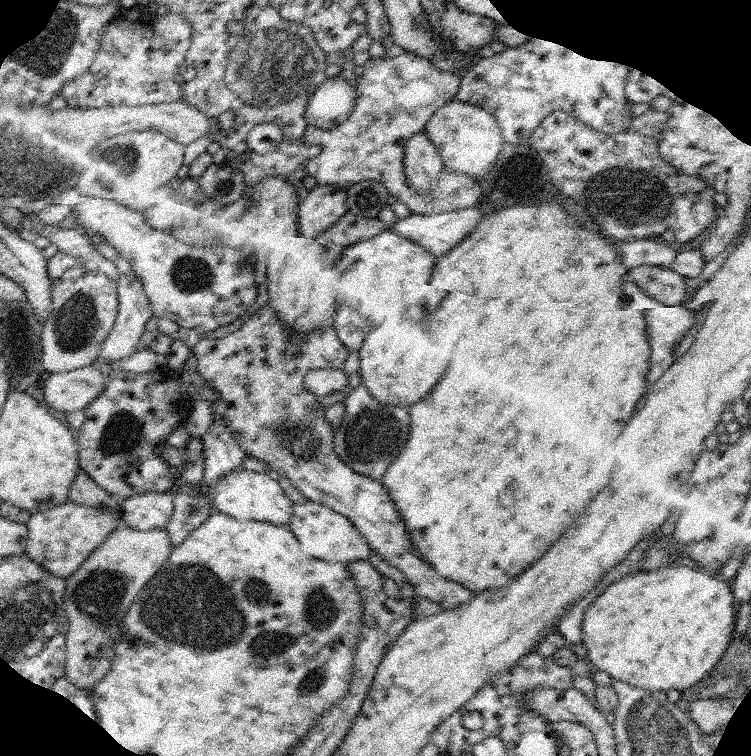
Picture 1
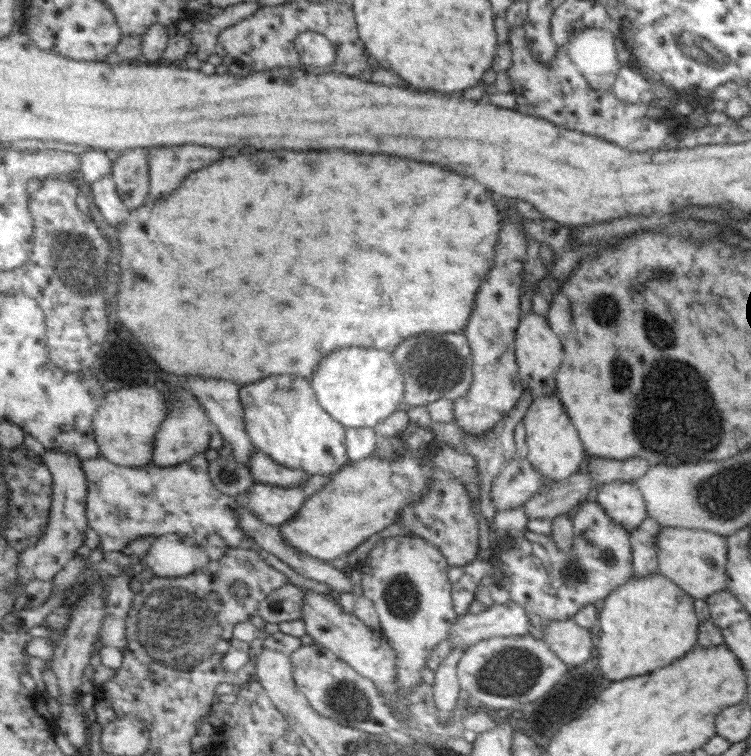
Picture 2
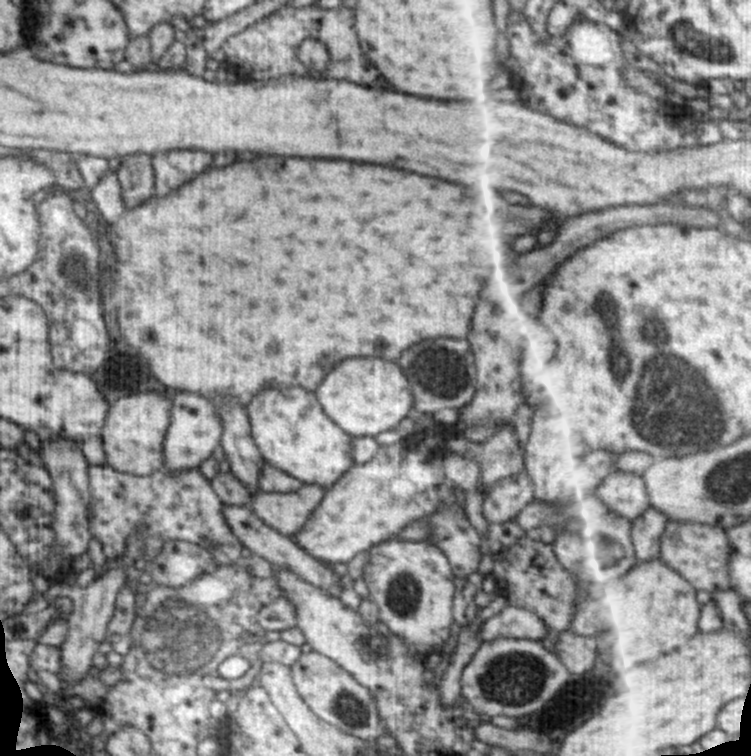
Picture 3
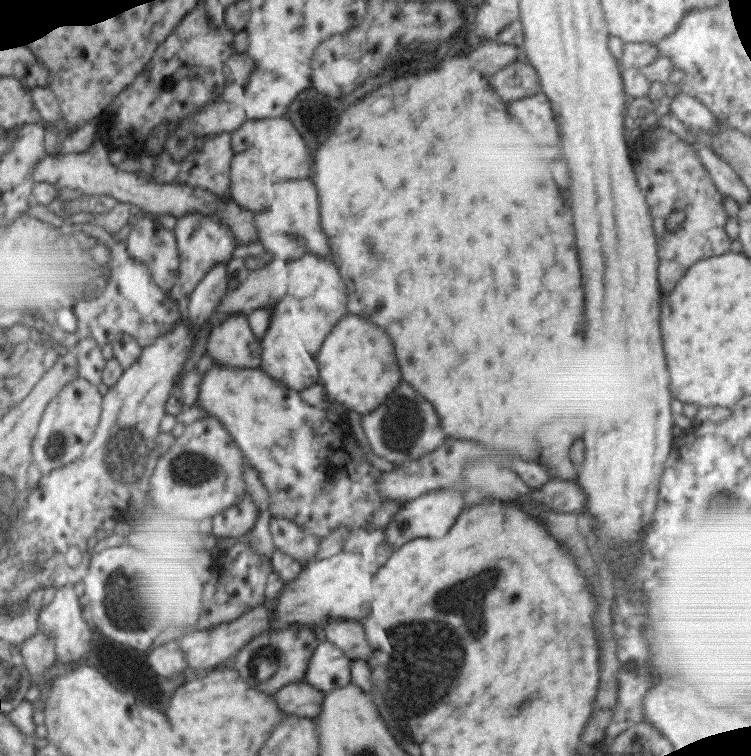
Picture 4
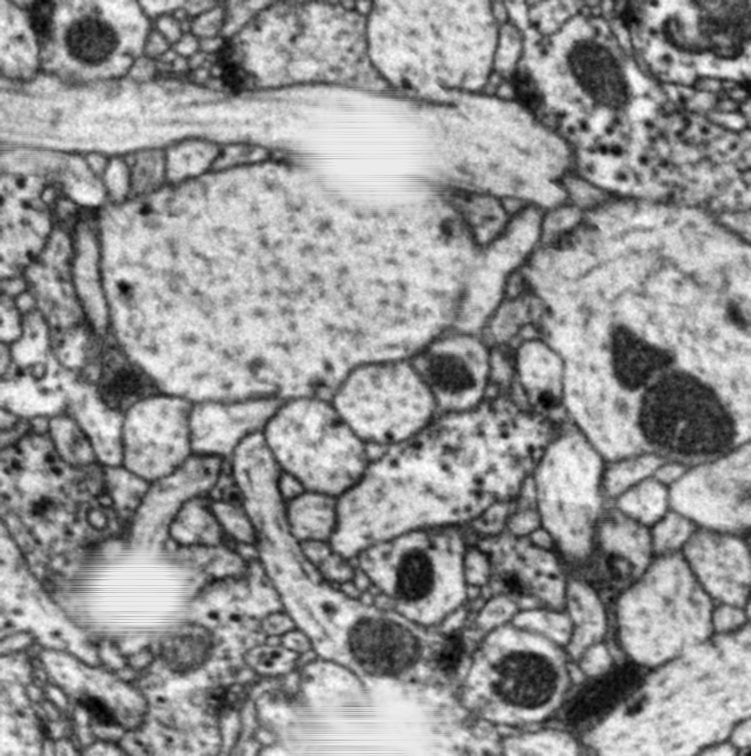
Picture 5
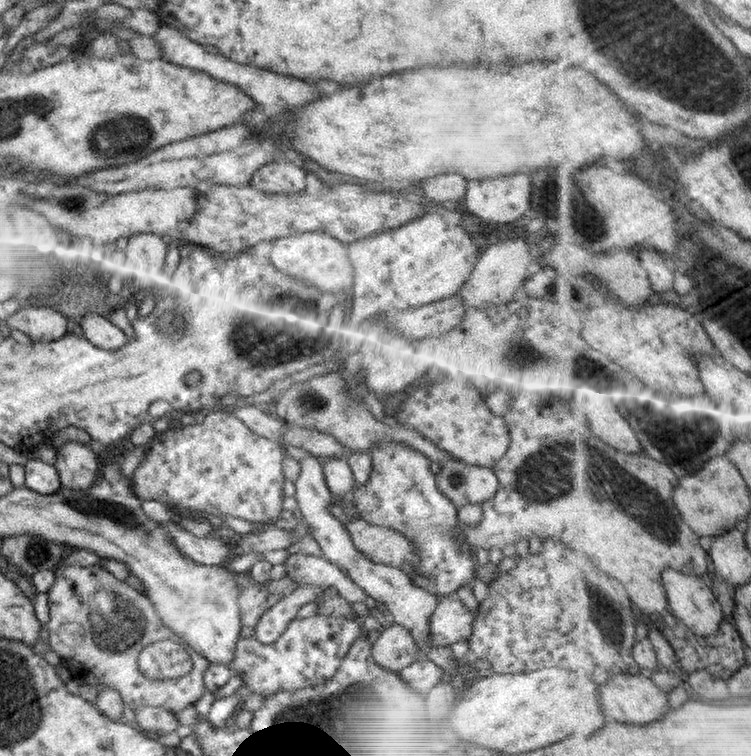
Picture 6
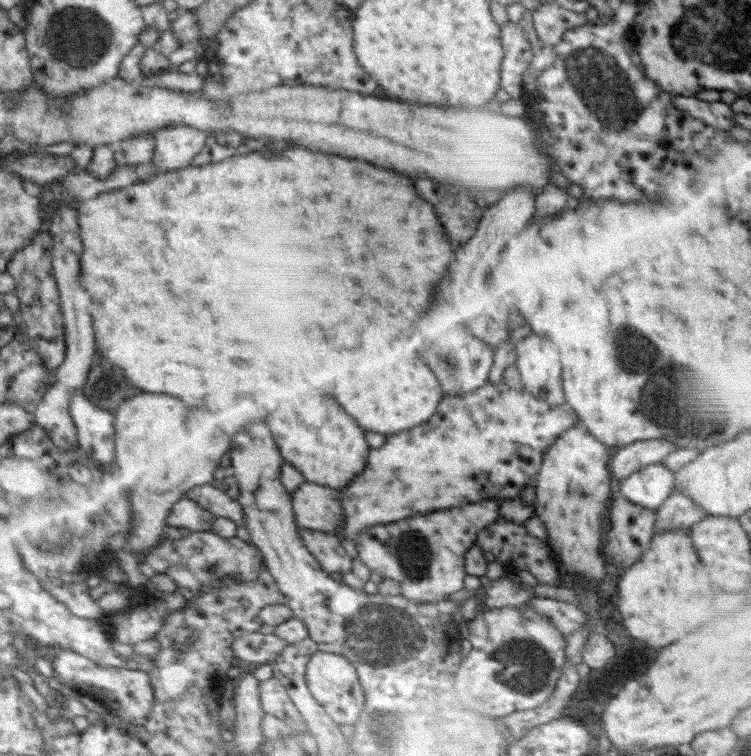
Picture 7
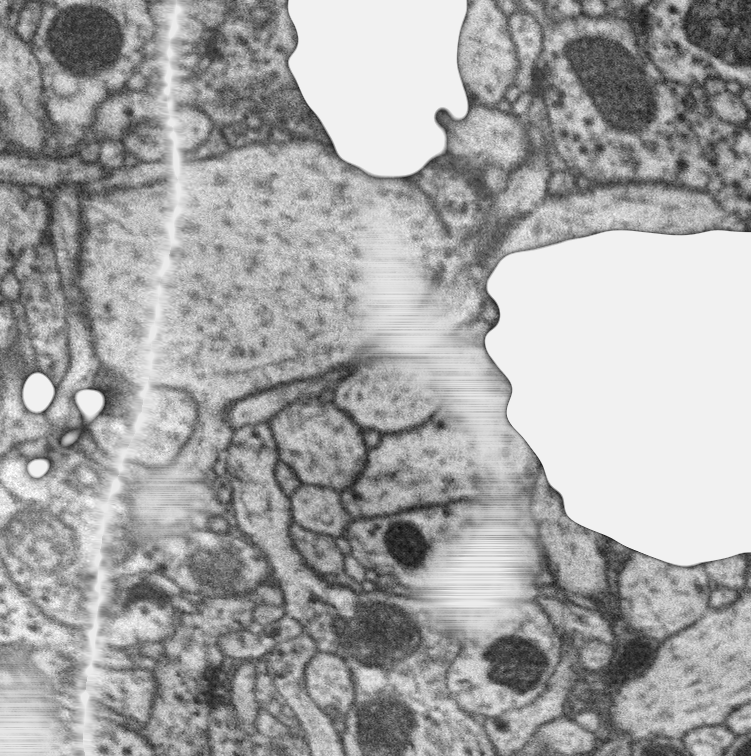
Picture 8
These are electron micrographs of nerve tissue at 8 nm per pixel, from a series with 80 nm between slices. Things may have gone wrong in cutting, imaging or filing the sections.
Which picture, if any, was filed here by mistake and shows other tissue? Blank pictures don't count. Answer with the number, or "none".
6

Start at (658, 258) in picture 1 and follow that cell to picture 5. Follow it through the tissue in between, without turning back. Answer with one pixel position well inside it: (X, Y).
(118, 177)

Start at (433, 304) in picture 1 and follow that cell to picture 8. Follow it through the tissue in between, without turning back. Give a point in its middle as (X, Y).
(327, 448)

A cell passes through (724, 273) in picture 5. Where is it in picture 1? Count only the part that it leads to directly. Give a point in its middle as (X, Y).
(238, 643)

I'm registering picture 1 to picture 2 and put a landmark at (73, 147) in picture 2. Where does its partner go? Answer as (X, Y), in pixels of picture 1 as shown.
(721, 256)

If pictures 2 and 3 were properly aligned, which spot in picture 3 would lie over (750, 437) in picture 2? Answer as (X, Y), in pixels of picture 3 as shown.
(749, 431)

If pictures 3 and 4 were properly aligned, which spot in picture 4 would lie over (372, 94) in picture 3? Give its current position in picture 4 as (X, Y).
(652, 287)

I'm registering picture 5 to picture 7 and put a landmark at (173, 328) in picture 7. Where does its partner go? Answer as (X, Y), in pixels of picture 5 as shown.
(187, 333)

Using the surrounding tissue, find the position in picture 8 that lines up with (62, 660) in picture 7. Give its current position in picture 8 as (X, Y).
(56, 668)

